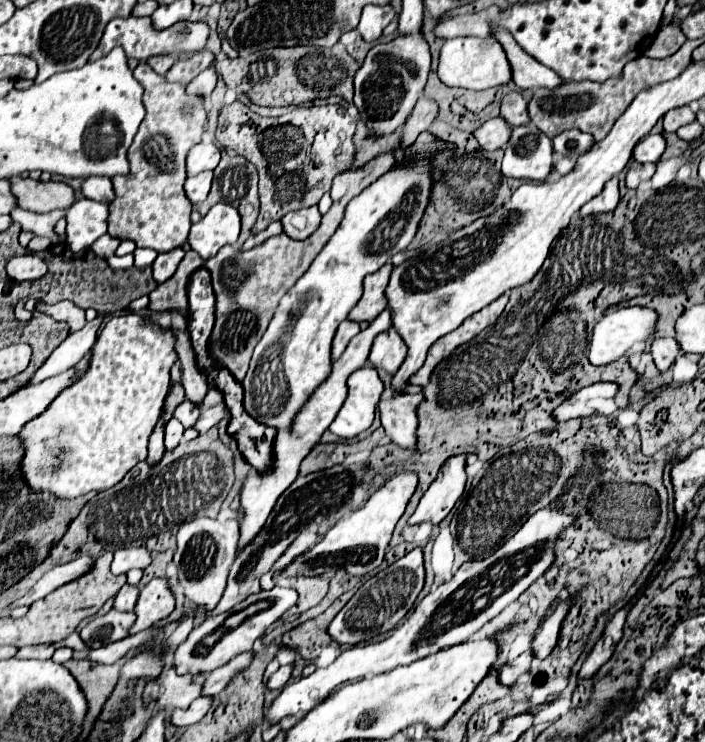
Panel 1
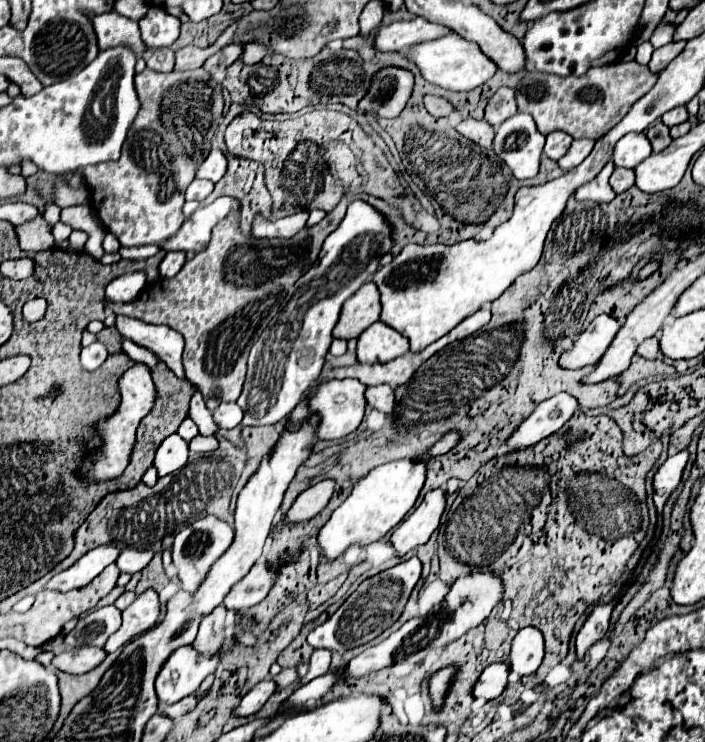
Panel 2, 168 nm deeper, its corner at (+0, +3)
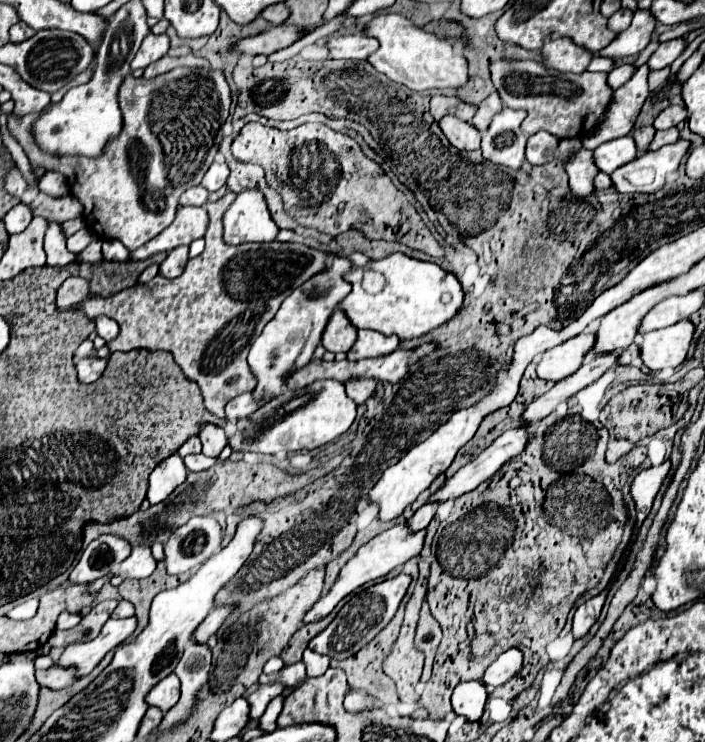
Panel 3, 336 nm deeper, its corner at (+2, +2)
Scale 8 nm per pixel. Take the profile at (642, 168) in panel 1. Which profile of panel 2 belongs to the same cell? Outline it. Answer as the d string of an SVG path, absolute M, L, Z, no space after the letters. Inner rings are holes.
M616 168L610 176L610 186L616 194L622 194L630 186L634 186L634 172L628 168Z

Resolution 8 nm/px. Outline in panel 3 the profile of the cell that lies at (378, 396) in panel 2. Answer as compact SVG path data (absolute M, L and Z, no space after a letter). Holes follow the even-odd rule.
M362 379L362 381L350 381L346 383L346 393L350 399L356 401L356 405L362 405L366 403L370 397L374 397L376 393L376 381L370 381L370 379Z

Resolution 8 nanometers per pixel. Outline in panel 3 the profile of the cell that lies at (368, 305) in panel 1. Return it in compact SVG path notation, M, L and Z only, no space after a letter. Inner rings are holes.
M336 309L324 329L322 345L326 347L326 351L332 353L340 353L340 351L348 353L350 347L356 343L356 337L358 337L358 329L350 323L350 319L342 309Z

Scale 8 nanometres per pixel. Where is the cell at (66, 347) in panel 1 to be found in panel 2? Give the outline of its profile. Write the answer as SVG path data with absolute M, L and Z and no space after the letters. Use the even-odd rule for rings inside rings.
M144 272L124 274L124 276L116 278L116 280L112 280L112 284L108 284L106 298L110 302L130 302L132 298L138 296L138 292L142 292L144 284L146 284Z

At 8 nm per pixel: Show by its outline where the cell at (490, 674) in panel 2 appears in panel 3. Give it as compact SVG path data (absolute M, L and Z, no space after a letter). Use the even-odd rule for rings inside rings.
M482 679L460 683L452 693L452 707L458 715L464 715L468 721L478 721L484 713L488 691Z

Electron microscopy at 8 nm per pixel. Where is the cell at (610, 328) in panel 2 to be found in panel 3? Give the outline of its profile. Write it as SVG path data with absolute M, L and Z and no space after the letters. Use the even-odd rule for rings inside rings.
M580 333L554 349L548 349L538 363L538 377L560 381L572 373L576 373L586 359L586 355L594 349L596 335Z

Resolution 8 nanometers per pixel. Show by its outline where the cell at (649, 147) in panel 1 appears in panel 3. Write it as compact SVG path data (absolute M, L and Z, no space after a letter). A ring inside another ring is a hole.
M624 135L624 137L618 137L614 141L602 143L594 151L596 165L604 173L614 173L618 167L630 163L636 155L638 155L638 149L636 149L636 143L634 143L632 135Z

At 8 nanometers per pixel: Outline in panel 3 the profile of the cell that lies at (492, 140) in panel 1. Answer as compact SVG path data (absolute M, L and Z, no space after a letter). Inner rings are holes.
M450 115L440 121L440 129L456 149L466 149L466 151L480 149L480 131L472 123L466 123Z

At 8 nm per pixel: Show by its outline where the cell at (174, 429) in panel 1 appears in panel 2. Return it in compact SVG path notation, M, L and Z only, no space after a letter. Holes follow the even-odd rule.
M178 434L168 436L168 440L164 440L164 444L160 444L160 448L156 450L154 466L158 470L158 478L184 468L186 460L188 460L188 444Z

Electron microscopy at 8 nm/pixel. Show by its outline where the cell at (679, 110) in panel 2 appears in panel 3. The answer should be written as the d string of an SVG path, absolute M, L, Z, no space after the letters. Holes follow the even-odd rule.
M670 105L656 117L654 127L656 129L670 129L670 127L676 127L678 123L682 123L684 119L686 119L686 109L680 105Z

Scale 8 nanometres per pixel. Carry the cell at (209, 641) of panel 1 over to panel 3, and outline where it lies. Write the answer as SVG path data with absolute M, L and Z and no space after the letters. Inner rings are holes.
M170 673L158 685L154 685L154 689L146 695L146 701L150 705L160 707L162 711L168 711L170 707L174 707L178 697L180 697L180 679L176 677L176 673Z

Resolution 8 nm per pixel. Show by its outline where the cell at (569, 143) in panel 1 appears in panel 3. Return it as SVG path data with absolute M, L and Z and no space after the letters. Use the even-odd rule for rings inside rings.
M538 131L536 135L532 135L528 139L528 147L526 147L526 161L532 165L544 165L550 163L554 159L554 153L558 149L558 137L546 133L546 131Z

